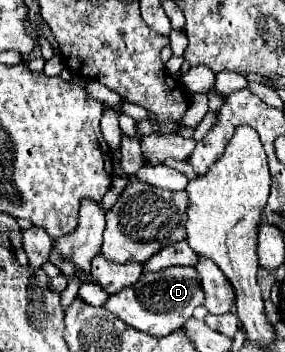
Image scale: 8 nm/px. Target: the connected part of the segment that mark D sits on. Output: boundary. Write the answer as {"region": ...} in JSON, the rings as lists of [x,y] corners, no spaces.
{"region":[[[173,266],[161,272],[143,274],[139,282],[131,288],[123,288],[123,292],[111,294],[105,302],[105,308],[119,316],[125,324],[151,334],[151,336],[167,336],[173,330],[179,330],[191,316],[197,306],[203,304],[203,290],[191,266]]]}

